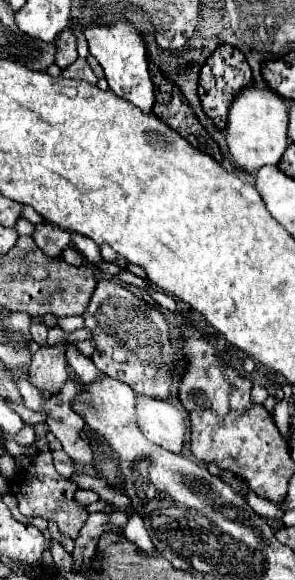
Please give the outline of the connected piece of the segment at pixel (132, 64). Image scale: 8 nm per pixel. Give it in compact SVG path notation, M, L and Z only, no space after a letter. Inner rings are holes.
M121 17L117 23L109 25L109 27L91 25L85 29L85 37L89 43L89 53L105 69L105 79L109 83L109 89L113 93L117 93L119 97L127 99L129 103L133 103L135 107L139 107L143 113L151 113L153 101L155 101L153 81L151 81L151 75L147 69L149 61L147 61L145 43L143 43L139 31L133 27L133 23L129 23L125 17Z

